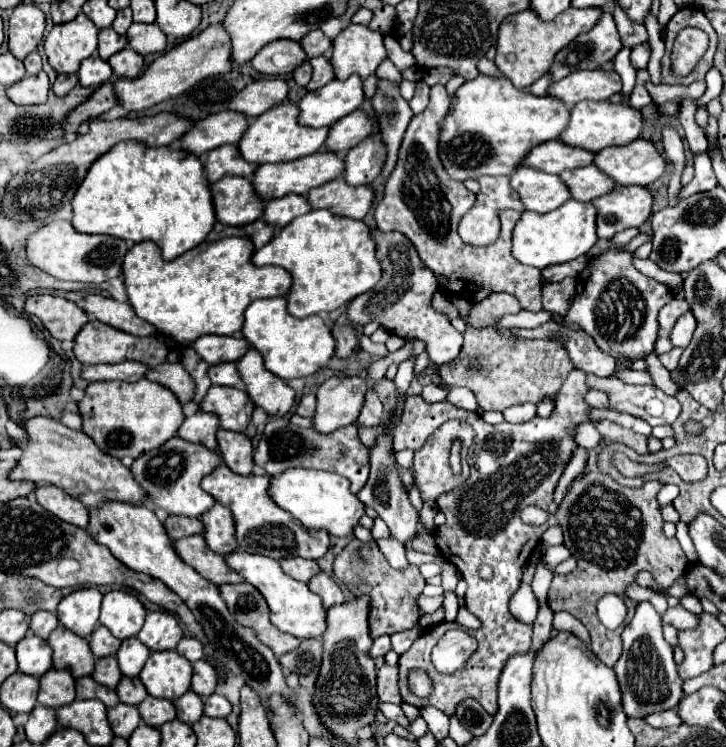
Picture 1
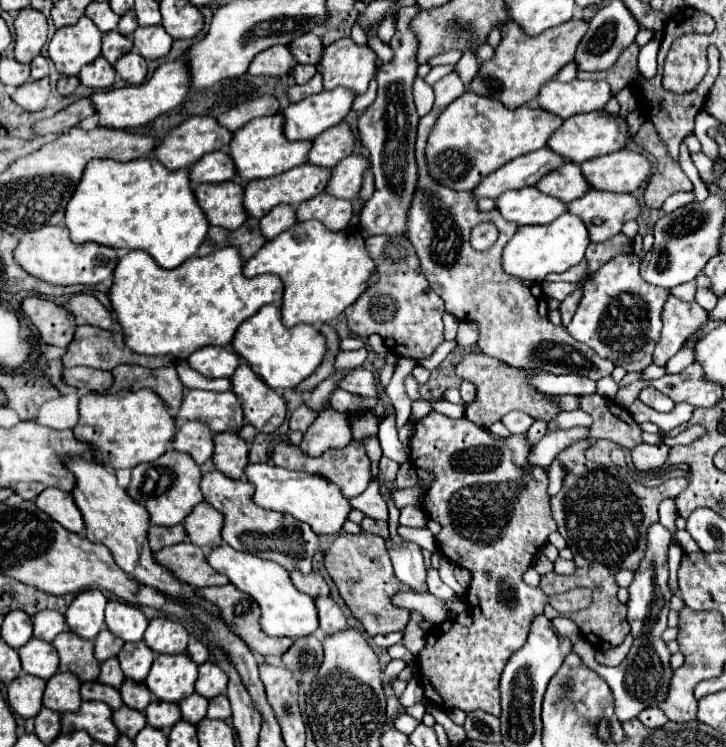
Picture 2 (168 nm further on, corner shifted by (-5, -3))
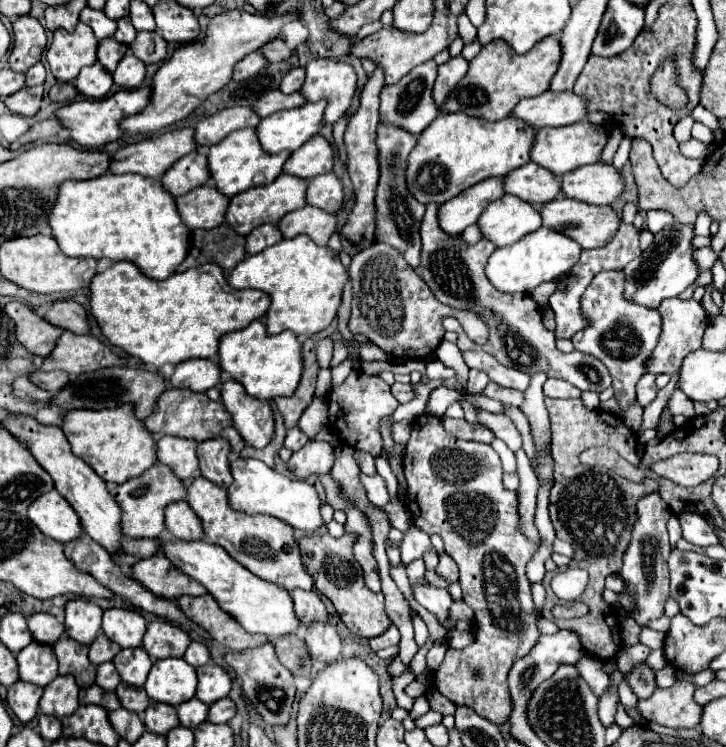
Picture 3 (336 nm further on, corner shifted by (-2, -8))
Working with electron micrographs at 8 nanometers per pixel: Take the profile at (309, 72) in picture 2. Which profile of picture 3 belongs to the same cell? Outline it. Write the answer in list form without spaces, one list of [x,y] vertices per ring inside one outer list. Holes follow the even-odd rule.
[[[294,68],[282,78],[280,90],[286,94],[292,94],[292,92],[298,92],[302,88],[302,84],[304,84],[304,68]]]

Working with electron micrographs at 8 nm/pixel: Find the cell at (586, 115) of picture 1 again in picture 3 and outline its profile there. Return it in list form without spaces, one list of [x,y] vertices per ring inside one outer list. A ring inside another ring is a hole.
[[[580,120],[578,124],[570,124],[566,128],[542,128],[534,136],[534,148],[530,150],[530,160],[548,168],[554,176],[562,176],[580,166],[598,162],[606,142],[608,134],[602,128],[590,124],[588,120]]]

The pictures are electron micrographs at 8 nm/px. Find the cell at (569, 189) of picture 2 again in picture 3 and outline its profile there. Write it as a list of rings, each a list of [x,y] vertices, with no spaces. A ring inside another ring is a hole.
[[[528,162],[502,178],[504,192],[528,204],[546,204],[560,194],[560,180],[546,168]]]

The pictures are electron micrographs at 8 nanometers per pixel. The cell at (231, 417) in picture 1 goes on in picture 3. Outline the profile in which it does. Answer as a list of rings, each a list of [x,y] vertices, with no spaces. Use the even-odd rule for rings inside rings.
[[[178,388],[166,390],[158,398],[154,412],[144,420],[146,430],[154,438],[178,436],[178,438],[188,438],[194,442],[210,440],[210,438],[218,436],[230,424],[232,424],[232,418],[220,402],[212,402],[206,394],[198,394],[198,392],[190,392],[190,390],[178,390]]]

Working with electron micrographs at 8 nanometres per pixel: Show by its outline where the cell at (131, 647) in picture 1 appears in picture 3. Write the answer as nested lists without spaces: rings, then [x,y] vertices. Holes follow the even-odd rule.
[[[142,646],[138,648],[130,648],[130,650],[120,650],[114,660],[116,670],[122,678],[122,682],[130,684],[130,686],[144,686],[146,676],[152,668],[152,660],[148,656],[148,652],[144,652]]]

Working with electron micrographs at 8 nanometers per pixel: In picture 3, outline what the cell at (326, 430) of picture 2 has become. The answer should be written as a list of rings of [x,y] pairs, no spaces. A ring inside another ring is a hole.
[[[308,442],[302,450],[294,452],[288,460],[288,470],[300,478],[308,480],[310,476],[330,474],[334,464],[334,448],[328,442]]]

